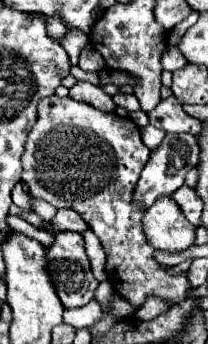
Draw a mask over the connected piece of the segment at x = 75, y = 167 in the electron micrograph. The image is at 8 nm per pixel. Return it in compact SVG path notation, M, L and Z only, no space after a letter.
M51 95L37 105L37 121L21 157L21 179L29 185L29 193L57 209L65 207L81 213L105 249L107 281L135 309L141 309L149 295L177 305L191 291L187 271L173 275L167 265L155 259L155 251L141 229L145 209L133 205L133 189L149 153L141 141L139 127L129 117L99 111L69 95Z

